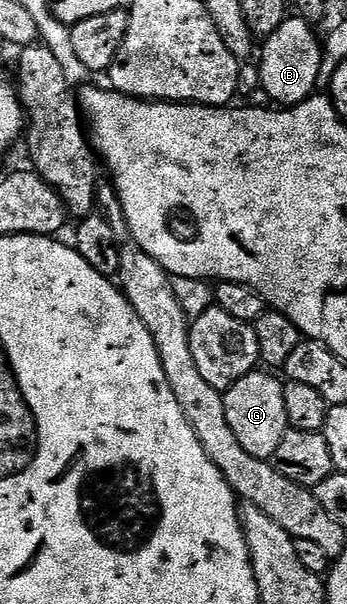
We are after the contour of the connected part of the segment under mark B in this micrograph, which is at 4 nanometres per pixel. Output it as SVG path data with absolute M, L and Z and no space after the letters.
M288 16L262 43L263 59L258 59L262 93L272 98L272 103L286 108L304 102L316 93L315 86L323 74L323 46L315 39L312 23L302 16Z

